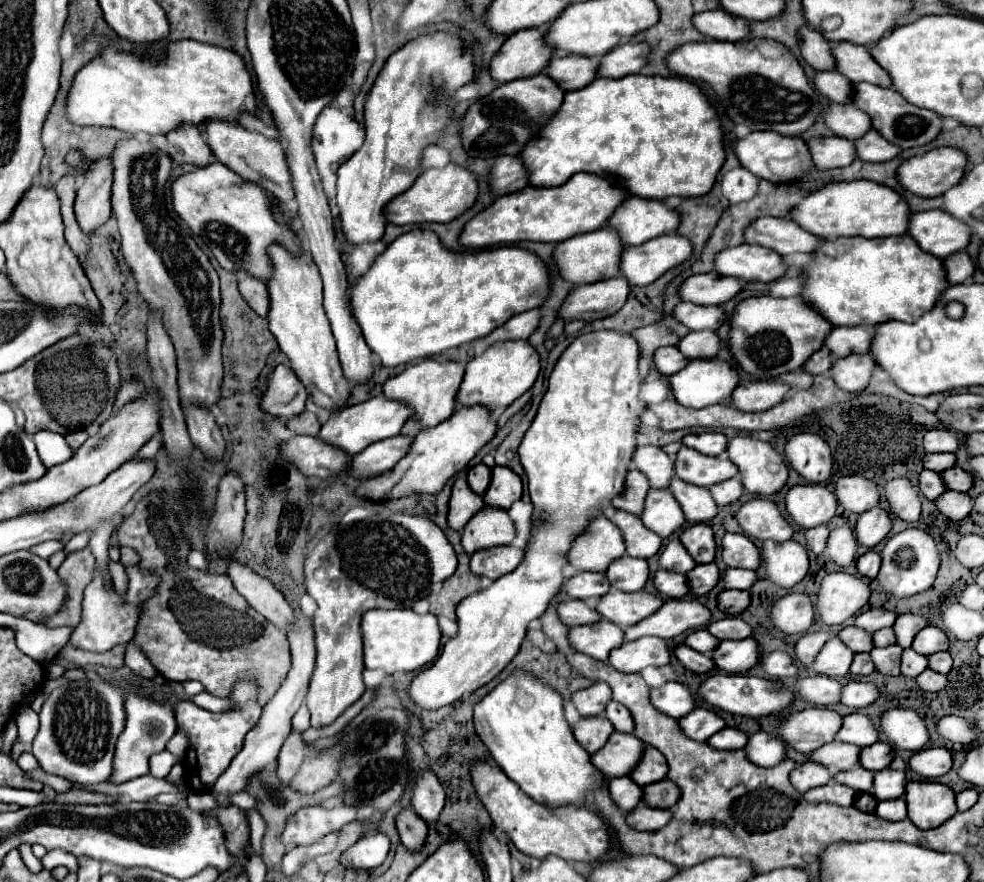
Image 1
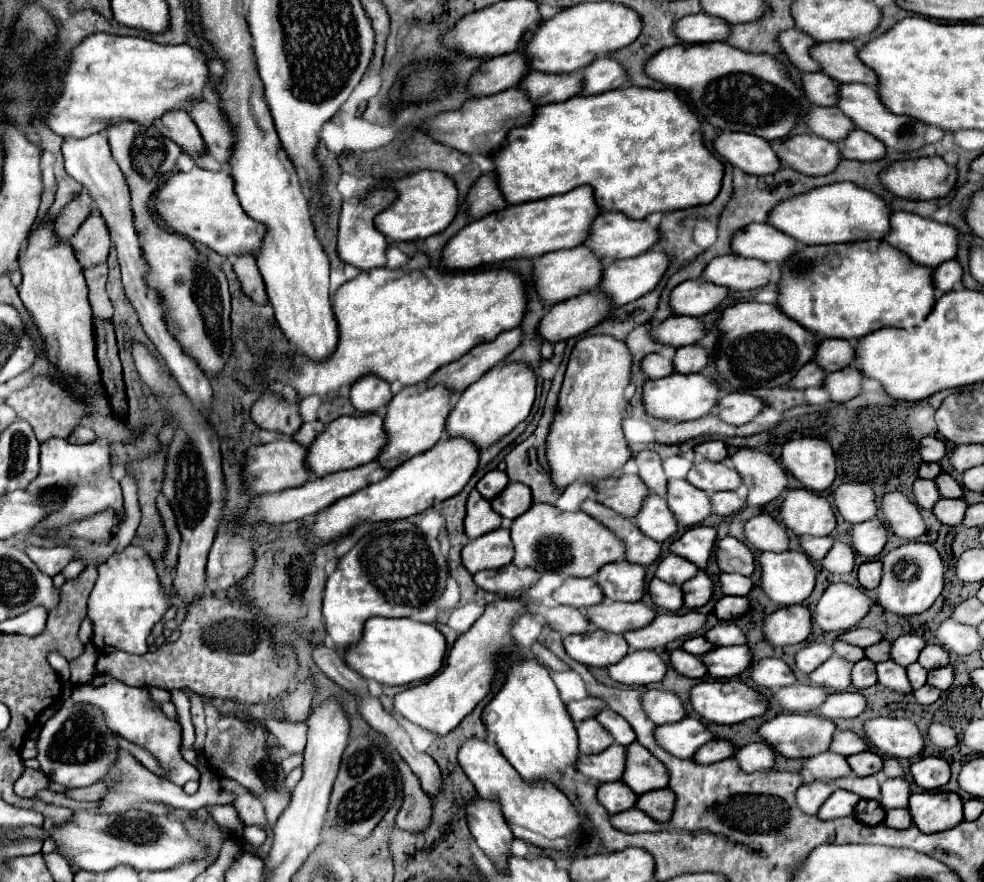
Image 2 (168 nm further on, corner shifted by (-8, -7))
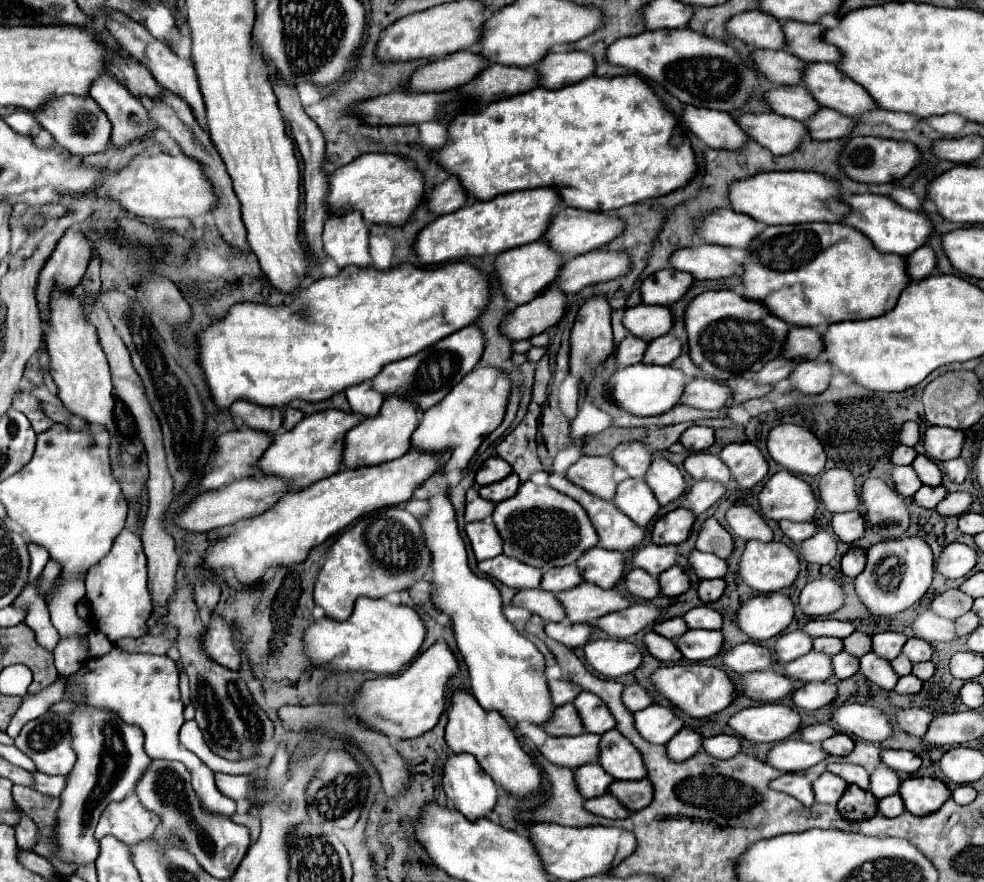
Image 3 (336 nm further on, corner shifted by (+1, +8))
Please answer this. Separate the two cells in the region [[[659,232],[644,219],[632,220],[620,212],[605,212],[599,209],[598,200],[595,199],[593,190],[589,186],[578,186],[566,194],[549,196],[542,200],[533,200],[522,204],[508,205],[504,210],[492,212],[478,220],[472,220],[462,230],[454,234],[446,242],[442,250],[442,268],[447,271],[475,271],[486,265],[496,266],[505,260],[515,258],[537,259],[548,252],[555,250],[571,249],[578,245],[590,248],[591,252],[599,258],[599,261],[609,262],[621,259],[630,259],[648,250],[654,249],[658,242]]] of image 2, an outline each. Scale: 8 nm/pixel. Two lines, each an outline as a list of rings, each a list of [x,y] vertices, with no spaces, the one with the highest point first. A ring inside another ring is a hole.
[[[586,185],[566,194],[508,205],[504,210],[472,220],[454,234],[442,250],[442,268],[447,271],[475,271],[486,265],[494,267],[505,260],[537,259],[548,252],[583,245],[591,221],[600,212],[593,190]]]
[[[601,211],[591,221],[587,236],[583,240],[583,245],[590,248],[591,252],[599,258],[599,261],[609,262],[621,259],[630,259],[648,250],[654,249],[658,242],[659,232],[644,219],[632,220],[620,212]]]

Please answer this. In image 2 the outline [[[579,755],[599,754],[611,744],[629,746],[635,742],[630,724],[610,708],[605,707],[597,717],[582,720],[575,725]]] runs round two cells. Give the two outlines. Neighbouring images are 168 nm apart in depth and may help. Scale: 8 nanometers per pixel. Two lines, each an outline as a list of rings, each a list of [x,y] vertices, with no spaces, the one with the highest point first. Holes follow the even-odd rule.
[[[610,708],[602,709],[595,719],[602,725],[603,729],[606,729],[612,735],[614,743],[625,747],[635,742],[634,730],[632,730],[630,724]]]
[[[588,718],[575,725],[579,755],[599,754],[614,744],[614,738],[595,718]]]

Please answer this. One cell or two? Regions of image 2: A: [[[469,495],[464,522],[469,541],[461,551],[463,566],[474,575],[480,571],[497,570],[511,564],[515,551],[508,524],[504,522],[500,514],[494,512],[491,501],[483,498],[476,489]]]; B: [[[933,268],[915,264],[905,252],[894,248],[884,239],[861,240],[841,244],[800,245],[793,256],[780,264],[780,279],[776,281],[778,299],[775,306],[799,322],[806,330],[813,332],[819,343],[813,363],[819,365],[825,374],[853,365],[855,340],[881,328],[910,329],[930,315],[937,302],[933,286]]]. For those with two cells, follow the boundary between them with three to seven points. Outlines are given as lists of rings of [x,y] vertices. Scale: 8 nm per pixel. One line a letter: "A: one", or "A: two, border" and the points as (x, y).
A: two, border (505, 523), (487, 532), (469, 540)
B: two, border (820, 340), (822, 338), (841, 337), (854, 341)

